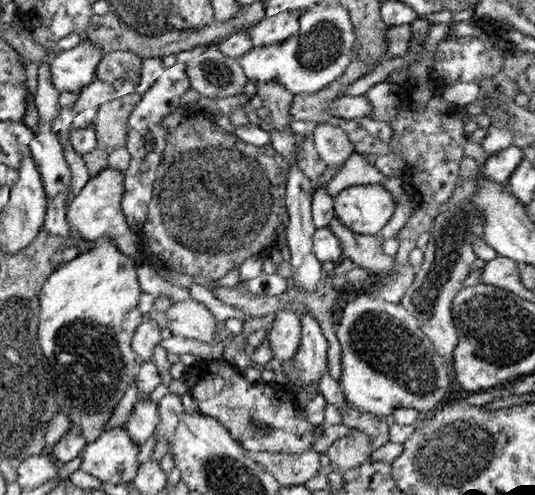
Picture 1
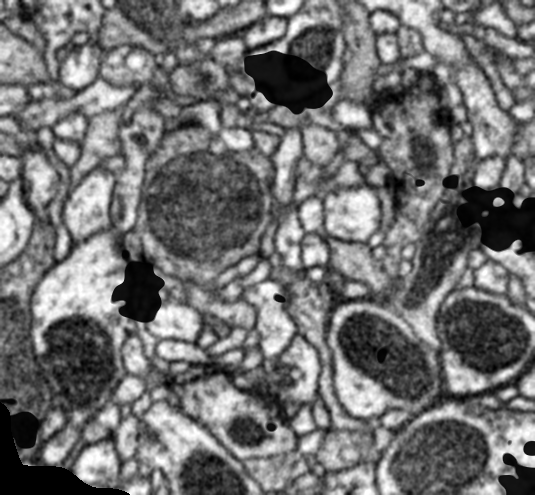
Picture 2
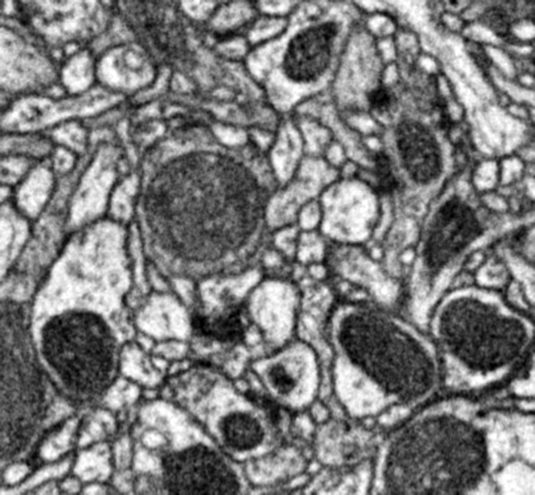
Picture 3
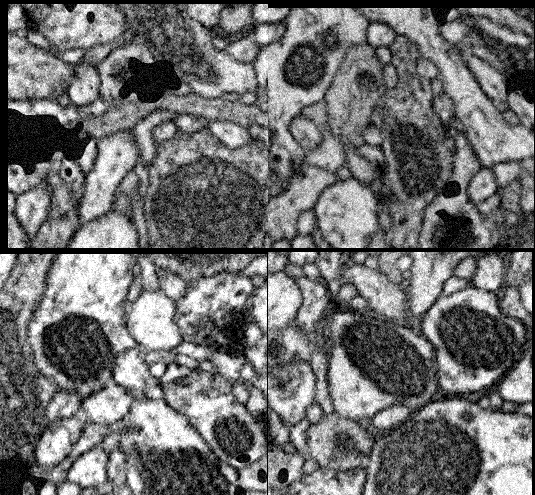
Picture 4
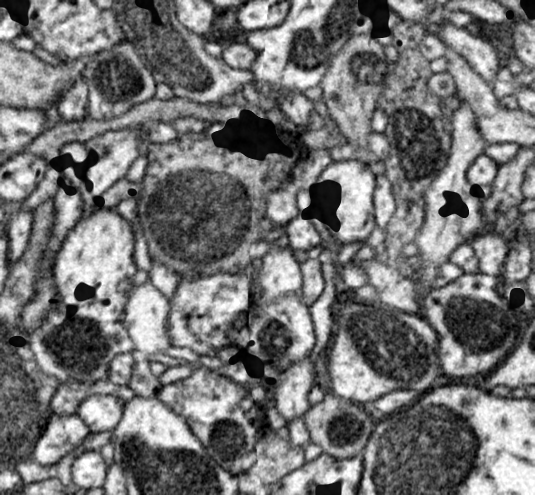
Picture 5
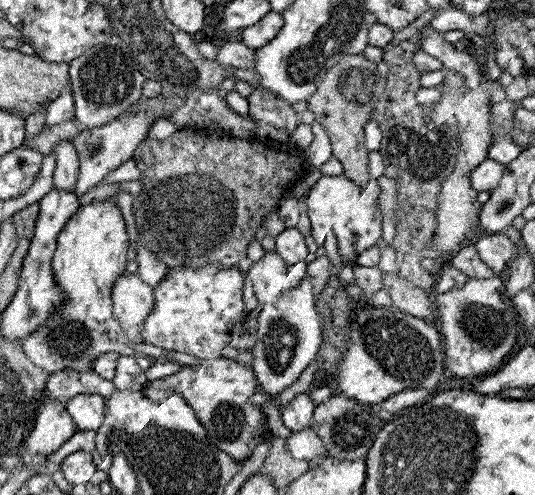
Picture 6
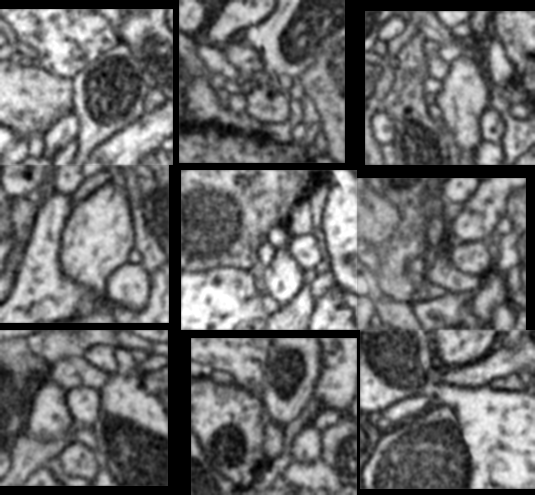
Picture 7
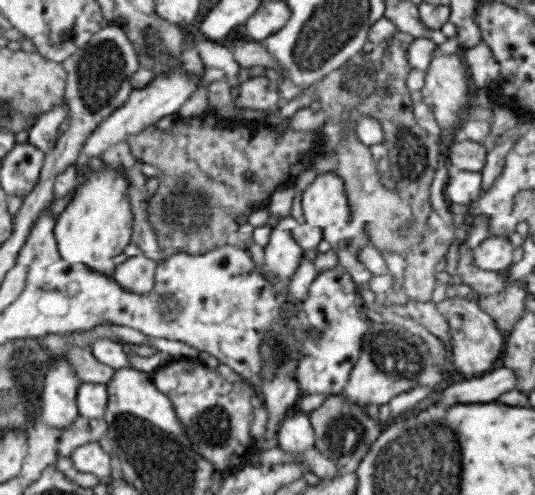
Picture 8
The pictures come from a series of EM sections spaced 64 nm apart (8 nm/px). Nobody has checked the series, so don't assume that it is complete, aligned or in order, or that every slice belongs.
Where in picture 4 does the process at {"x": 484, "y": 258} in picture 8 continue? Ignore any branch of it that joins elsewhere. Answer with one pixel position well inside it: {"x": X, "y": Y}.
{"x": 489, "y": 268}

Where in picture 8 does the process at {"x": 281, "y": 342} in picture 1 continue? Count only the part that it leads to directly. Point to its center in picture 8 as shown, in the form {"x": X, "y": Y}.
{"x": 281, "y": 253}

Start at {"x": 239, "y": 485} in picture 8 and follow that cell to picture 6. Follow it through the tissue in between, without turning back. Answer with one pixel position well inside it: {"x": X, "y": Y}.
{"x": 256, "y": 493}

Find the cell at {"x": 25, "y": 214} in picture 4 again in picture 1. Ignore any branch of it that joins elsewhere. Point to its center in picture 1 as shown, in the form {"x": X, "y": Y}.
{"x": 16, "y": 140}

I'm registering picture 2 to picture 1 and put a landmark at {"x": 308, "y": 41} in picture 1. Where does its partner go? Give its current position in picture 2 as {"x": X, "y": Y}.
{"x": 298, "y": 47}

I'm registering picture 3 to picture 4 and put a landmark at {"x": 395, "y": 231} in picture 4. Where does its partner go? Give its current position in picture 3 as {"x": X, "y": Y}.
{"x": 397, "y": 224}

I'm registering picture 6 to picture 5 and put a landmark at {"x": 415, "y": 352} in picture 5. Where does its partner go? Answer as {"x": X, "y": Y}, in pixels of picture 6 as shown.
{"x": 423, "y": 354}

